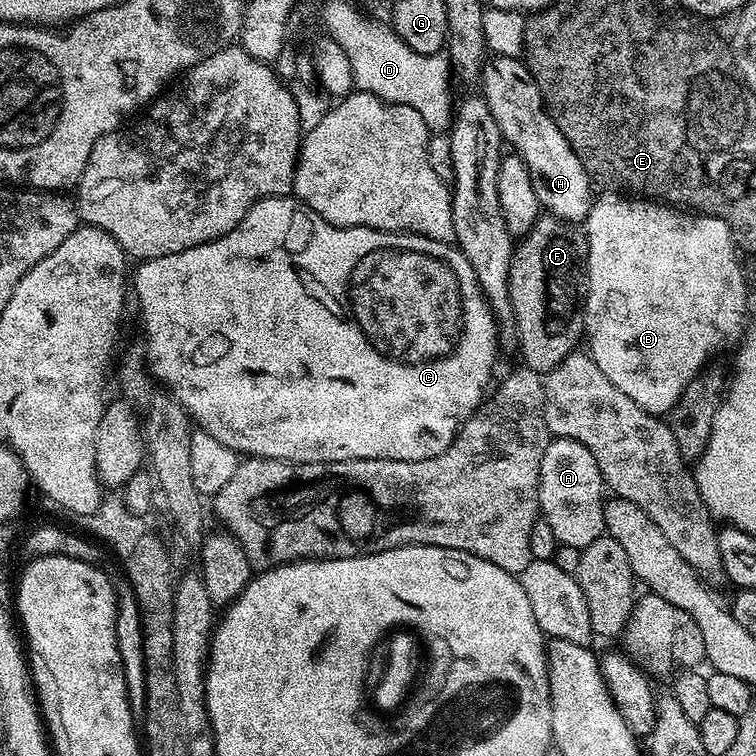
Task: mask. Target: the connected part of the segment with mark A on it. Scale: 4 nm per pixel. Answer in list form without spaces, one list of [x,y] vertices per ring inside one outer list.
[[[570,438],[549,439],[546,450],[542,454],[540,467],[540,516],[550,526],[557,544],[585,548],[594,542],[594,538],[605,535],[604,505],[606,503],[606,485],[598,470],[598,462],[594,462],[594,454],[582,446],[582,442],[574,442]]]

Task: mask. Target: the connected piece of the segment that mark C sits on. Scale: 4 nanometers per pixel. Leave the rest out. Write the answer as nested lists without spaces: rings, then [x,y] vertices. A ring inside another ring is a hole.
[[[291,195],[267,196],[265,200],[260,200],[249,210],[246,218],[242,218],[242,222],[238,222],[238,226],[234,226],[234,230],[230,230],[224,236],[194,246],[190,250],[182,250],[178,254],[166,254],[162,258],[146,260],[135,265],[137,267],[136,300],[140,304],[144,304],[140,308],[140,320],[144,323],[142,336],[147,341],[147,369],[159,383],[161,380],[165,384],[161,385],[169,393],[174,394],[175,400],[185,409],[199,431],[218,438],[218,442],[222,442],[222,446],[230,446],[230,450],[234,450],[248,458],[261,456],[271,460],[290,460],[294,464],[325,464],[326,462],[338,462],[339,460],[425,460],[442,454],[452,445],[457,432],[460,431],[462,414],[472,412],[469,410],[468,404],[473,404],[475,408],[479,409],[486,399],[485,393],[489,391],[487,380],[491,378],[491,370],[494,367],[493,361],[486,359],[488,340],[476,340],[476,348],[460,348],[462,340],[440,340],[438,336],[464,336],[464,334],[436,334],[436,330],[432,330],[432,312],[448,312],[446,310],[446,292],[450,292],[450,288],[460,288],[460,286],[450,286],[450,276],[454,276],[456,272],[450,266],[448,258],[444,260],[438,254],[420,252],[420,250],[404,250],[404,248],[396,250],[396,248],[392,248],[392,266],[388,266],[388,264],[390,262],[386,262],[386,266],[384,266],[384,250],[382,250],[382,272],[366,270],[366,228],[339,228],[334,226],[322,219],[317,212],[310,211]]]

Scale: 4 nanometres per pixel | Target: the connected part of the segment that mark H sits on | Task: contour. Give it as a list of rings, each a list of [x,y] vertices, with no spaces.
[[[503,54],[489,55],[480,67],[478,88],[498,126],[503,143],[507,147],[509,144],[512,147],[509,149],[520,156],[522,162],[526,162],[541,209],[547,215],[565,220],[573,226],[583,225],[594,199],[592,179],[586,174],[582,162],[578,162],[578,154],[574,154],[570,142],[566,142],[562,130],[558,130],[554,118],[544,107],[542,94],[528,75],[528,67],[523,59]]]

